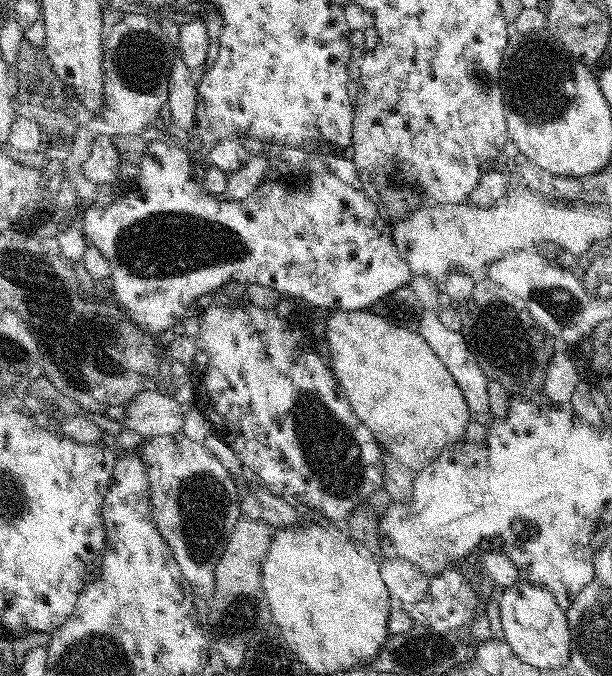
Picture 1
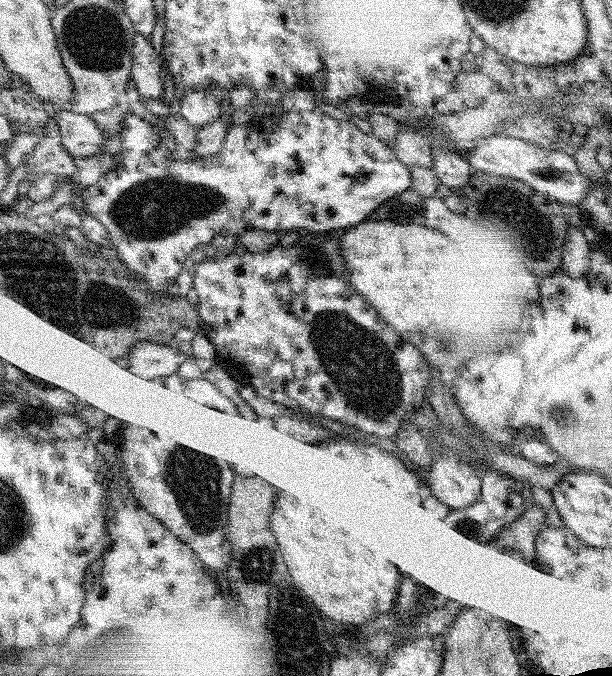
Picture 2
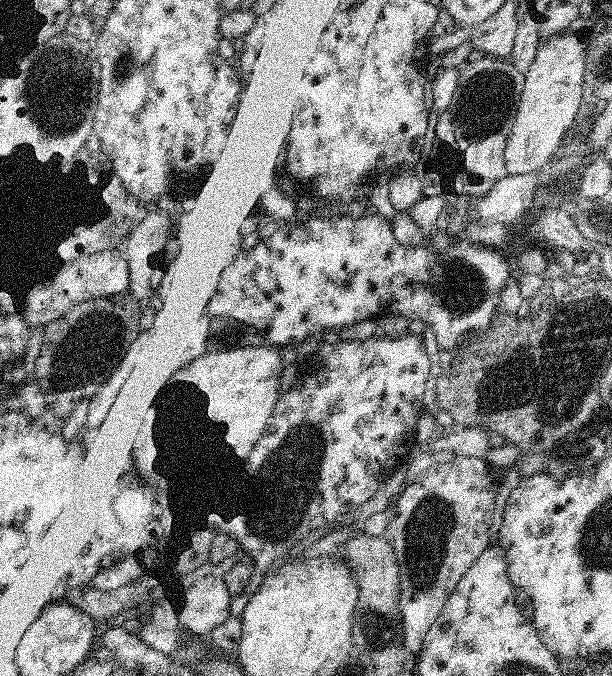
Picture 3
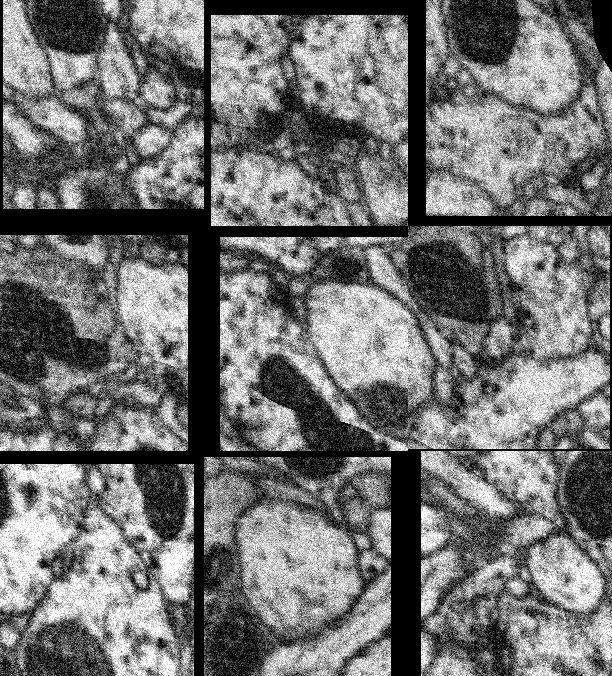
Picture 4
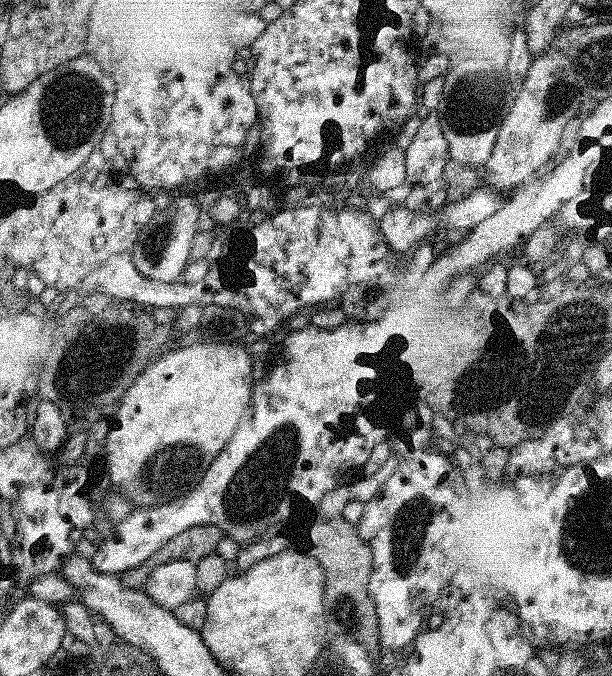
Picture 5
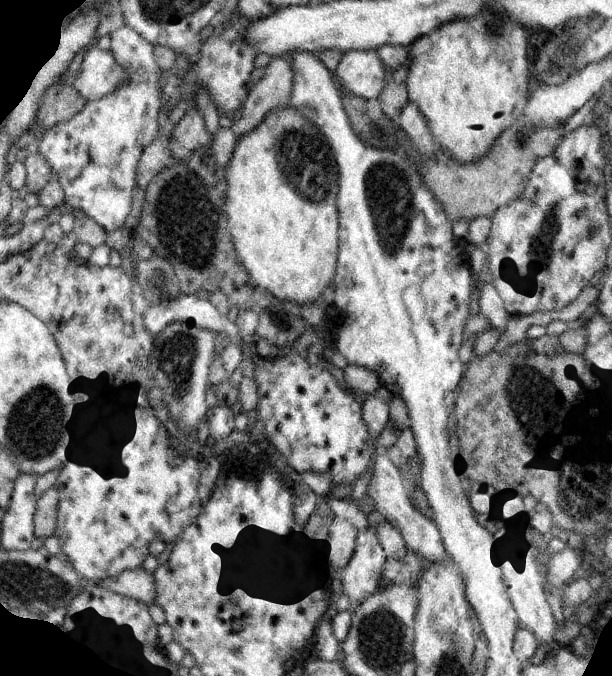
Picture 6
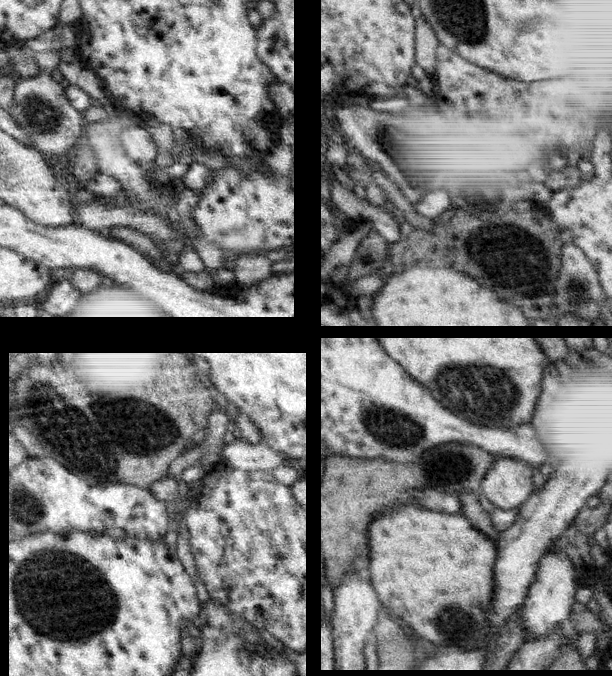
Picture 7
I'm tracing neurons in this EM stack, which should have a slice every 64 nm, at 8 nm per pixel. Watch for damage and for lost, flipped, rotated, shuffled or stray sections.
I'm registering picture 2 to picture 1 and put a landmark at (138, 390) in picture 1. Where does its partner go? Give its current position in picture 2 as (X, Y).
(126, 339)

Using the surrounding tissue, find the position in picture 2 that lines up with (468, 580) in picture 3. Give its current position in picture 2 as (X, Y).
(155, 535)

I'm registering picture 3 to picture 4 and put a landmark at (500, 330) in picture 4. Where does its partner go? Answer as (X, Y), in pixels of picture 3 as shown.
(33, 402)

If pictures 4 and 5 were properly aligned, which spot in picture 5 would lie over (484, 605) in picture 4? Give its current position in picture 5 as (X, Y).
(115, 666)

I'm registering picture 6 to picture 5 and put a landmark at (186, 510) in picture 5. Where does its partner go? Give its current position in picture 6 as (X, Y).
(341, 142)

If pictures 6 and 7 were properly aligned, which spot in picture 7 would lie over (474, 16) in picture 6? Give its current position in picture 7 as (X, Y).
(473, 613)

